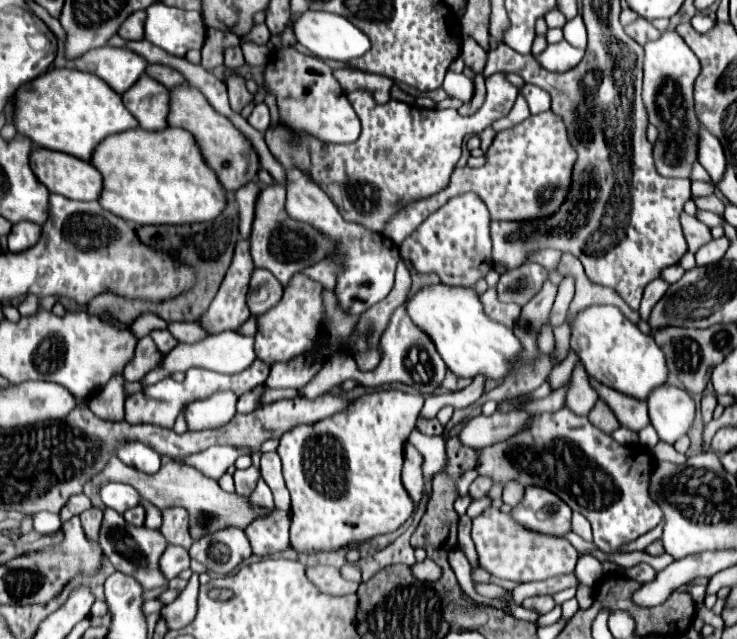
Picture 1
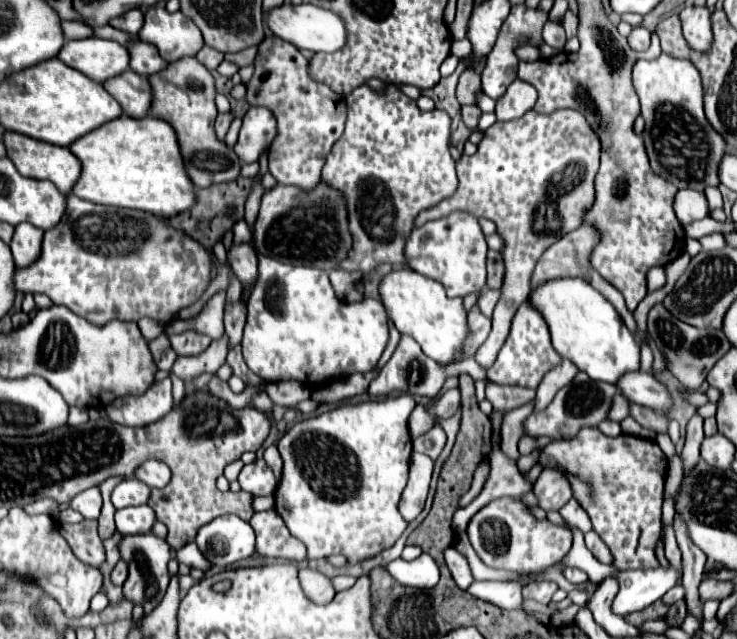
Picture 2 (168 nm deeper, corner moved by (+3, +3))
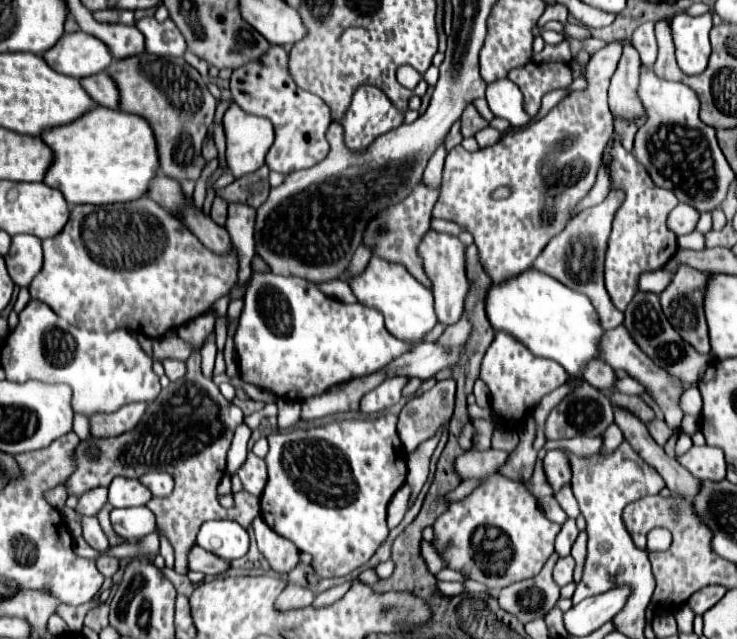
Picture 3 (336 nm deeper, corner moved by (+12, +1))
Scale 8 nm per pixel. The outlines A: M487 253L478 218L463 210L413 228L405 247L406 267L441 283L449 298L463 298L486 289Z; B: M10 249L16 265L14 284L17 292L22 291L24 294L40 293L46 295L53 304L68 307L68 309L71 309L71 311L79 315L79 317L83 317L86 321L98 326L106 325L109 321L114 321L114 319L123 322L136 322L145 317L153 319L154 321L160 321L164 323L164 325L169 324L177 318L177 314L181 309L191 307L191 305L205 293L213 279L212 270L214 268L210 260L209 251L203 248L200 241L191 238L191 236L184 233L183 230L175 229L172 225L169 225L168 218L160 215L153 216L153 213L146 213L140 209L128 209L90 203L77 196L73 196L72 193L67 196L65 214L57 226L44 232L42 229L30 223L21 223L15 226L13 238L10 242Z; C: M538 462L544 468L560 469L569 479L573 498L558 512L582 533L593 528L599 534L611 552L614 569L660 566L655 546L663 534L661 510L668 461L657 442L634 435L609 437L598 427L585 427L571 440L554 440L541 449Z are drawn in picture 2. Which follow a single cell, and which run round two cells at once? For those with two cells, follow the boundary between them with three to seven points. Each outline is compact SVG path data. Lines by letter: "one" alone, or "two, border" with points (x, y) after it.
A: one
B: two, border (44, 232), (41, 250), (36, 259), (24, 268), (16, 268)
C: two, border (573, 498), (587, 513), (592, 527)

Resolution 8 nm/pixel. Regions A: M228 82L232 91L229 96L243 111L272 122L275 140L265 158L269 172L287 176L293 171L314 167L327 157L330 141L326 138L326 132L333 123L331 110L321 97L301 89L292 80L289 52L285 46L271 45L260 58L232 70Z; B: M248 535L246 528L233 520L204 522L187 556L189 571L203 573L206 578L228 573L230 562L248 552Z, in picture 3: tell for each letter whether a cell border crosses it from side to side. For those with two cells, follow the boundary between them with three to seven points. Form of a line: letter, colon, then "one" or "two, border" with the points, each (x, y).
A: one
B: two, border (196, 544), (213, 553), (229, 562)

